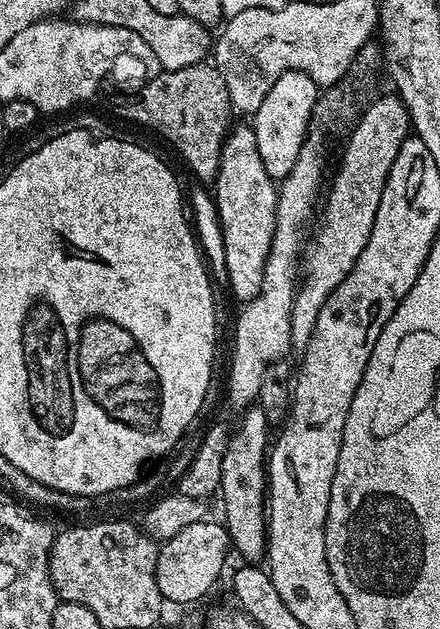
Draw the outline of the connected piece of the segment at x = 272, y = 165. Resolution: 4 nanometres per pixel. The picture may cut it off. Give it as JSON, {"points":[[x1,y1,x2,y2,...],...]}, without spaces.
{"points":[[286,71,273,81,273,89,265,93,261,109,253,116,253,126,257,137,257,149,261,152,261,161,265,164,265,173,276,181,282,181,297,161,301,145,311,126,311,116,315,113,317,88,308,75,300,71]]}

